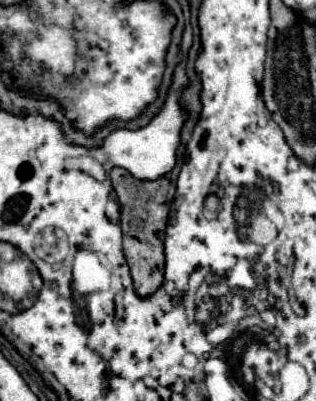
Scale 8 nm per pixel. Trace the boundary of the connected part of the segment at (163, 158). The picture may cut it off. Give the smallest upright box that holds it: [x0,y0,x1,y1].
[91,61,189,180]

